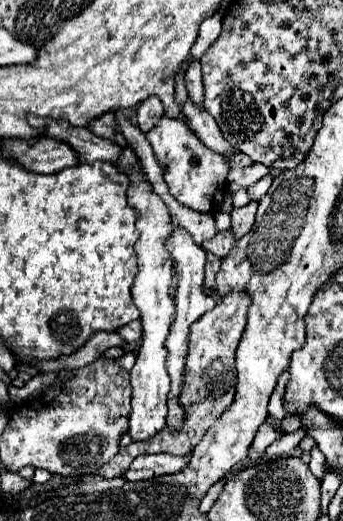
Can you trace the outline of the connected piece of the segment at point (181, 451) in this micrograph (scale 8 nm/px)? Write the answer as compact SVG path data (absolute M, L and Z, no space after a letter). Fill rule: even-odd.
M229 292L227 296L217 302L217 306L205 314L201 320L197 320L191 326L191 340L189 340L189 356L185 360L185 384L181 392L181 406L187 412L187 420L183 424L181 432L169 432L167 428L161 430L153 440L149 442L133 442L129 434L121 440L119 454L105 464L95 474L103 478L115 478L123 474L129 464L139 454L155 454L155 452L169 452L175 456L187 456L191 450L201 442L205 432L213 426L213 422L229 408L235 396L235 384L237 384L237 372L235 372L235 348L241 340L241 334L245 330L247 322L247 310L251 306L251 298L245 292Z

